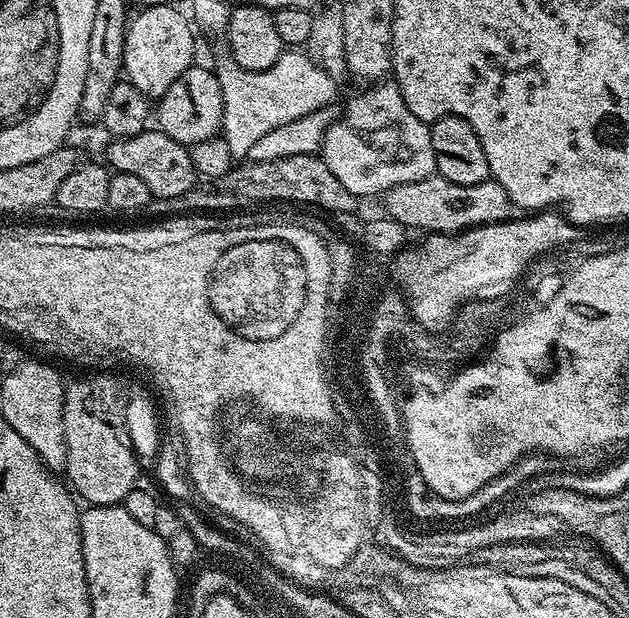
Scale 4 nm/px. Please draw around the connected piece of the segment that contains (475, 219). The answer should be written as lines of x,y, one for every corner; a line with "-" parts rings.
437,173
426,180
402,184
385,192
386,207
389,218
395,219
401,227
413,229
419,227
422,233
438,232
450,235
466,231
470,227
484,226
486,223
499,223
509,220
512,204
508,193
493,179
485,179
476,185
456,185

